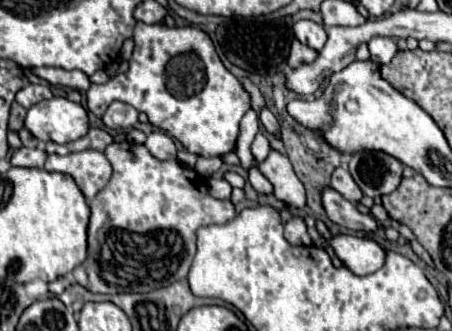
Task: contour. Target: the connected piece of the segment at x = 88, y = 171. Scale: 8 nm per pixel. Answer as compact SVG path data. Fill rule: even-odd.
M81 150L67 156L51 154L47 156L45 170L69 174L87 200L93 200L95 194L103 190L111 178L111 164L99 150Z

